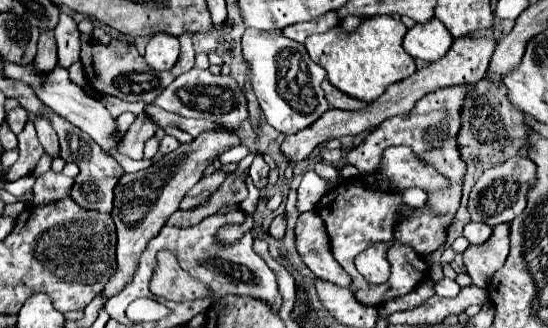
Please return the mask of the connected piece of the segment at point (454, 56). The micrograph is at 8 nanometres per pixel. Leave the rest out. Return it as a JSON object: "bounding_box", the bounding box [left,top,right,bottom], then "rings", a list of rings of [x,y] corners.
{"bounding_box":[281,40,497,160],"rings":[[[455,40],[451,50],[437,62],[429,64],[423,70],[417,70],[413,76],[389,86],[373,104],[355,110],[355,112],[347,112],[347,110],[337,110],[337,108],[329,108],[323,116],[319,116],[311,126],[307,126],[305,130],[299,130],[291,136],[287,136],[281,144],[283,154],[287,156],[287,160],[303,160],[311,154],[311,150],[331,138],[343,138],[343,136],[355,136],[361,134],[369,128],[379,126],[381,122],[385,122],[387,118],[393,116],[401,116],[401,114],[409,114],[413,110],[413,106],[417,104],[417,100],[421,100],[421,96],[435,92],[439,88],[449,88],[449,86],[465,86],[465,84],[475,84],[479,82],[485,74],[487,74],[487,66],[489,60],[493,56],[497,42],[493,40]]]}

